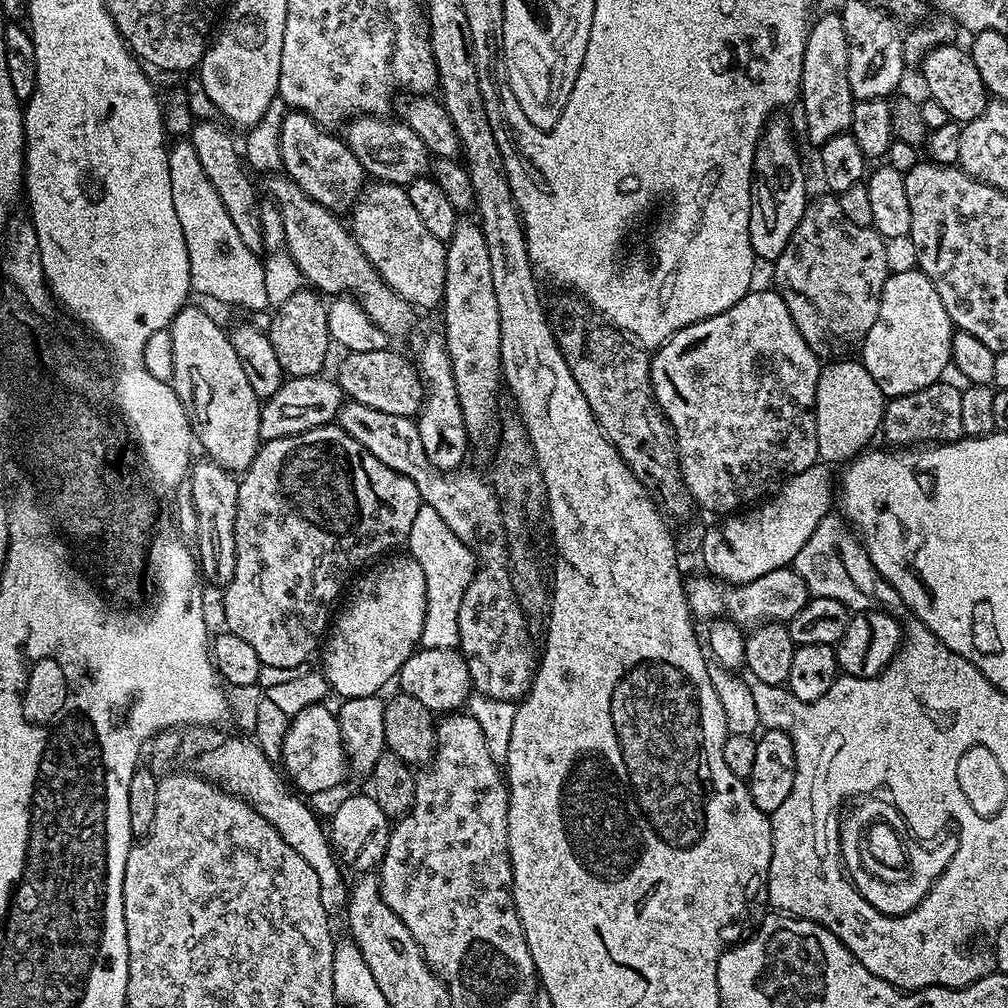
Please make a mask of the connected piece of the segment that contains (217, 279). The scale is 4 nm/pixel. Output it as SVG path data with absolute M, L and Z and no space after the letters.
M184 138L168 149L170 166L170 190L174 194L174 211L178 214L178 226L186 238L186 250L190 254L190 278L192 292L201 292L220 304L233 304L248 312L260 312L269 307L266 296L264 265L257 253L246 250L246 242L234 230L218 190L210 186L210 178L194 154L191 139Z

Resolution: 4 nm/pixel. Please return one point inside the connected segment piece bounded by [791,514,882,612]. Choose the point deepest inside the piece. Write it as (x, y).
(830, 568)

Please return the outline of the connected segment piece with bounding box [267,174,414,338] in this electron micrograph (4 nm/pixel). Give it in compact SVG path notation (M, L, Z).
M272 174L268 178L268 192L273 196L269 197L279 208L282 218L284 248L289 258L297 264L303 279L313 289L321 293L329 292L329 297L336 298L347 294L355 298L362 310L366 310L368 317L389 338L406 335L412 328L413 305L394 294L390 286L386 286L386 282L376 273L372 263L360 252L351 231L345 225L343 228L333 213L311 200L287 175Z

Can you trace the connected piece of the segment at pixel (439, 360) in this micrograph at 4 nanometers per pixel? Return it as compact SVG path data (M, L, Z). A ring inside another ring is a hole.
M439 331L430 333L424 344L417 346L414 365L426 393L415 417L418 435L422 437L422 446L426 450L426 458L430 458L431 465L440 472L455 472L463 465L460 463L463 462L464 455L470 452L470 441L462 406L456 397L452 363L444 345L443 335Z

